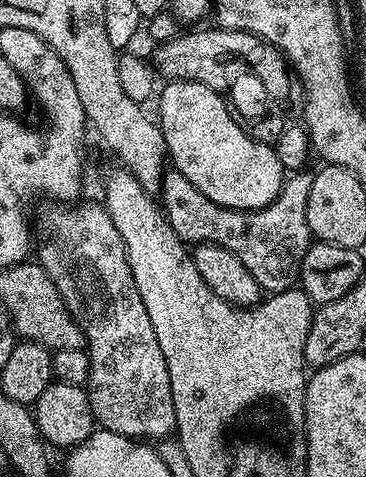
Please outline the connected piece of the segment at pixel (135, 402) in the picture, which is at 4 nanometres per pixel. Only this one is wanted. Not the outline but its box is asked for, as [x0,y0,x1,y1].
[36,204,176,439]

